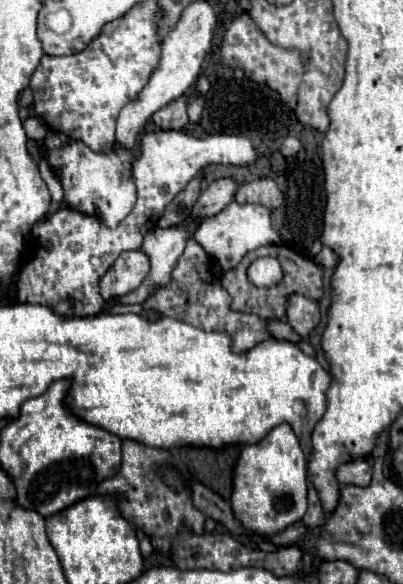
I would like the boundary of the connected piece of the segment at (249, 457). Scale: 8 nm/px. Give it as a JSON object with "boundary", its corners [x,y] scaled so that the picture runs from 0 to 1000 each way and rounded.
{"boundary":[[[715,726],[675,733],[640,760],[605,764],[581,801],[581,884],[635,914],[685,914],[759,880],[764,805],[744,757]]]}

